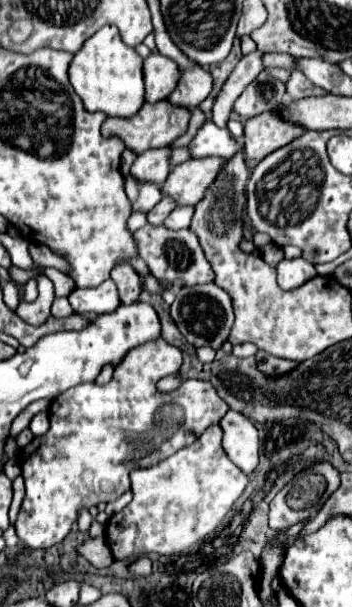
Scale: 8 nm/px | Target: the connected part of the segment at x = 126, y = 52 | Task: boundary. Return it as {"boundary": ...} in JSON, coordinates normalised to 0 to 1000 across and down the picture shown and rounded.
{"boundary":[[[298,41],[281,48],[253,68],[241,68],[236,81],[207,91],[196,107],[196,133],[213,153],[230,160],[241,183],[270,186],[293,183],[321,193],[372,193],[406,173],[406,97],[384,81],[366,81],[338,58],[327,41]]]}

